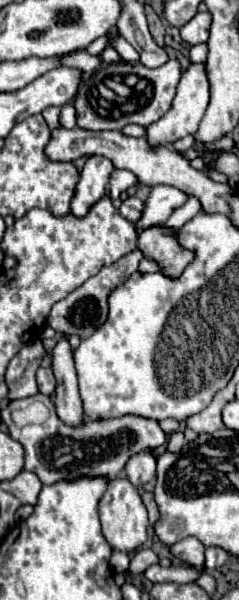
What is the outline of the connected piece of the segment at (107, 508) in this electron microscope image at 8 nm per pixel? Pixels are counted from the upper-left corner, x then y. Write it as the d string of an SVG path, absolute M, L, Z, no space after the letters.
M120 477L108 483L108 491L100 499L100 523L102 523L102 535L112 549L134 553L140 545L144 545L148 531L148 515L138 489L128 479Z

